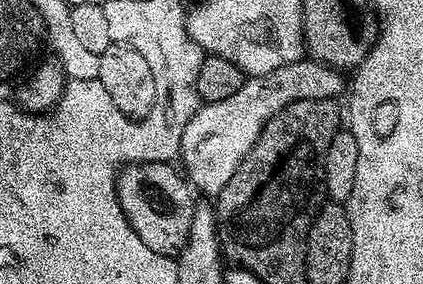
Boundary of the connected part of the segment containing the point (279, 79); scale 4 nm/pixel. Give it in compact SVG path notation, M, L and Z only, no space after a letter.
M304 58L289 66L277 66L277 70L269 70L269 74L244 79L241 90L229 94L229 98L221 98L221 102L204 103L185 126L179 147L179 156L183 160L181 168L192 189L199 191L200 188L210 198L218 197L229 178L233 178L237 166L241 166L249 150L253 150L263 127L278 112L293 102L339 98L345 92L343 76L340 69L330 64Z

